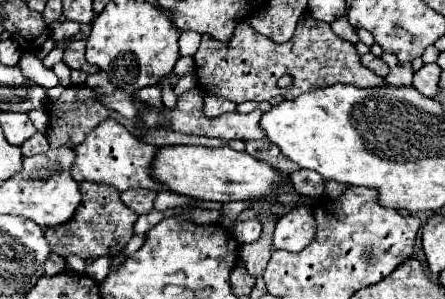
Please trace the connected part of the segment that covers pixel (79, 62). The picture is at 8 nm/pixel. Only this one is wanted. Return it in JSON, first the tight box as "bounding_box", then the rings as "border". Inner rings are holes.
{"bounding_box":[64,39,100,75],"border":[[[84,39],[72,41],[70,47],[68,47],[66,53],[64,53],[64,63],[66,63],[70,69],[78,69],[78,71],[84,71],[84,73],[88,73],[88,75],[98,73],[100,69],[94,67],[94,65],[90,65],[90,63],[86,61],[84,51],[86,51],[86,41],[84,41]]]}

